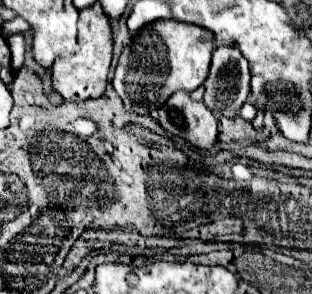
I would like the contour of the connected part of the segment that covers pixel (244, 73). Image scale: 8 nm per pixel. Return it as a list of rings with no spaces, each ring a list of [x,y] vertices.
[[[223,45],[213,51],[211,73],[205,81],[207,107],[219,117],[235,117],[251,93],[249,61],[233,45]]]

